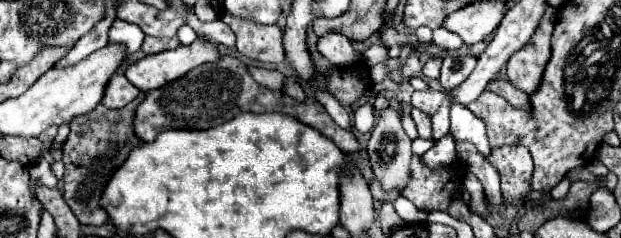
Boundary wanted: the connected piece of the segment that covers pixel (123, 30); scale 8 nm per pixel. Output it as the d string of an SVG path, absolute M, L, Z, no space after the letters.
M116 19L110 27L110 33L108 33L108 45L112 45L112 43L122 45L126 49L126 53L138 51L142 45L142 39L144 39L142 29L134 23L128 23L122 19Z

